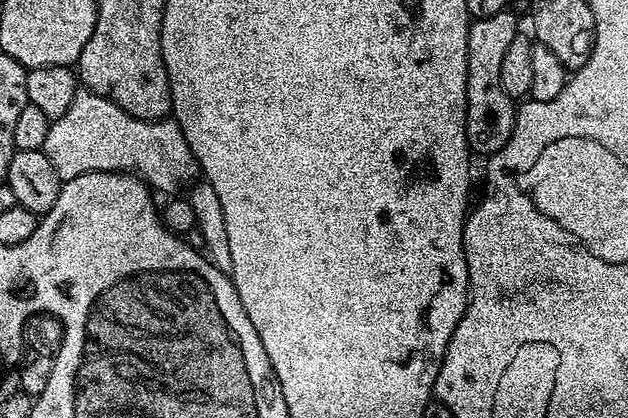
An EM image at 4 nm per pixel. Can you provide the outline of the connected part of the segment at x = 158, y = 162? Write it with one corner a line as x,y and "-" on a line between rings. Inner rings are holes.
84,88
78,89
77,95
71,100
71,108
67,108
67,112
63,112
63,116
52,119
47,132
44,152
51,160
51,164
55,164
55,172
59,172
59,176
63,180
83,176
87,172
120,170
140,178
146,186
154,191
162,190
165,196
180,191
177,190
180,186
188,187
199,174
197,157
191,152
177,121
148,122
142,118
136,118
115,105
110,98
104,98

